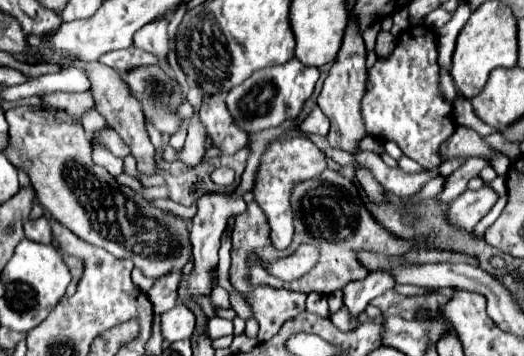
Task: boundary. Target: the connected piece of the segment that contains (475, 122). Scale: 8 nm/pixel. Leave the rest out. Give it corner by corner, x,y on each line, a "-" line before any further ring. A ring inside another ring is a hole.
459,94
457,100
455,100
453,118
455,118
455,122
457,122
459,126
471,128
471,130
475,130
479,136
487,136
487,134
495,132
493,128
485,126
485,122
481,122
481,120
475,116
475,112
473,112
473,108
471,108
471,102
469,102
467,98
463,98
461,94

